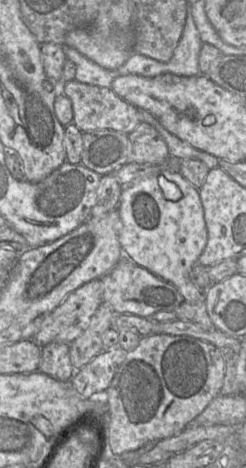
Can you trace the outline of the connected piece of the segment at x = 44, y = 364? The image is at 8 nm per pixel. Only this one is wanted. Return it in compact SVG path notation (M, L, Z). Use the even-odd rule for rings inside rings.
M53 342L41 347L38 371L59 381L69 381L75 373L70 360L69 343Z

